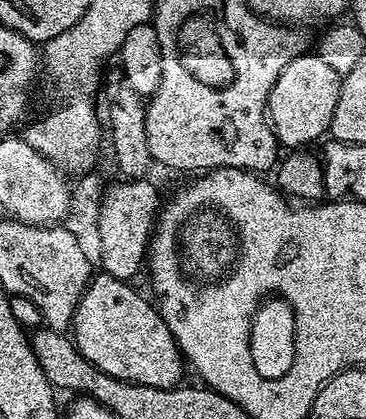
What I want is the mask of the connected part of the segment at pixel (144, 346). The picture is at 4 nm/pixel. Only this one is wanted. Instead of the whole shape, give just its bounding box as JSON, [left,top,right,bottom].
[73,272,185,390]

